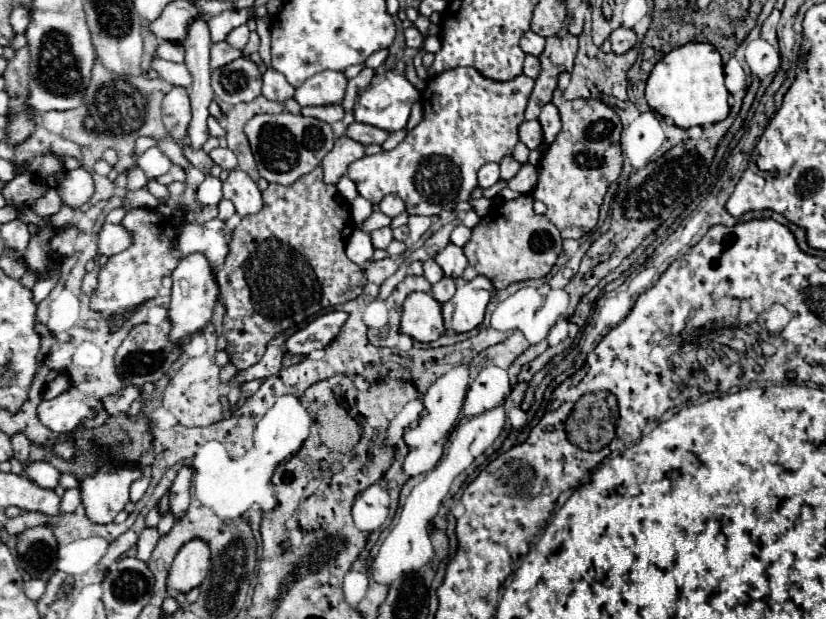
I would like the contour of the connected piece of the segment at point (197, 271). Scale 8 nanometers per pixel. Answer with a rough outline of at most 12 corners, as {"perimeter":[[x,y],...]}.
{"perimeter":[[198,252],[172,272],[170,338],[210,322],[220,288]]}

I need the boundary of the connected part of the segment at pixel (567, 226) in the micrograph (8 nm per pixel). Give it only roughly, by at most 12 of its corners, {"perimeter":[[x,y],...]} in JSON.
{"perimeter":[[596,98],[552,104],[562,130],[532,196],[562,238],[594,230],[622,172],[622,122]]}

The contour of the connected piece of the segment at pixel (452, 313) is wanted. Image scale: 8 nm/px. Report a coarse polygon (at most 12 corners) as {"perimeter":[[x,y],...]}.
{"perimeter":[[476,276],[442,306],[444,326],[474,330],[484,320],[492,290]]}

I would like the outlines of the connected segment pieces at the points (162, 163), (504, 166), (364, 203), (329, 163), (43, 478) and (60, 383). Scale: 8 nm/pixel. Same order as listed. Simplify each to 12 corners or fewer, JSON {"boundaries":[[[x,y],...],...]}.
{"boundaries":[[[156,146],[136,164],[150,180],[166,174],[172,166]],[[512,156],[500,162],[502,178],[510,180],[520,170]],[[358,196],[352,202],[352,218],[362,224],[372,214],[372,202]],[[348,136],[324,156],[324,180],[336,184],[348,166],[362,158],[364,146]],[[30,462],[24,472],[40,488],[56,488],[60,472],[48,462]],[[60,372],[44,390],[44,398],[66,392],[72,384],[66,372]]]}

